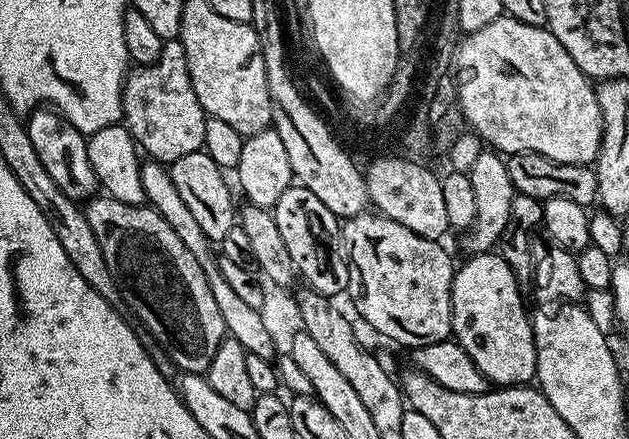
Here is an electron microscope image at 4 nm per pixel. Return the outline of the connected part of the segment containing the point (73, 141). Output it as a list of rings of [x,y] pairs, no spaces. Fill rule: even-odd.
[[[53,108],[33,111],[26,122],[26,131],[28,140],[32,140],[32,148],[36,148],[36,156],[40,156],[40,164],[44,164],[48,176],[56,180],[56,184],[68,197],[89,200],[99,193],[98,177],[92,168],[92,160],[88,160],[87,135],[80,133]]]

